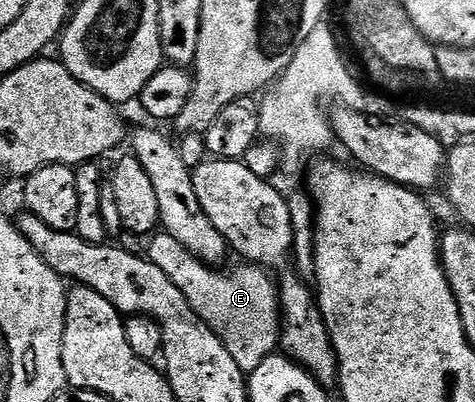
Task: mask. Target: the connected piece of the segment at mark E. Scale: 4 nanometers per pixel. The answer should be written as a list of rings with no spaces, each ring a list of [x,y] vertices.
[[[163,231],[149,237],[148,258],[156,266],[160,266],[160,270],[164,270],[164,274],[168,274],[168,278],[172,278],[172,282],[176,282],[180,294],[184,294],[184,298],[188,298],[188,306],[192,306],[192,310],[196,310],[196,314],[214,331],[216,338],[220,338],[220,342],[224,342],[228,354],[232,354],[232,359],[236,361],[236,366],[240,366],[242,372],[247,374],[254,372],[256,366],[260,366],[260,362],[264,362],[279,351],[278,285],[275,277],[267,269],[249,262],[242,262],[239,263],[239,268],[234,268],[231,272],[222,272],[226,270],[219,270],[217,267],[207,264],[205,260],[198,260],[191,252],[184,250],[184,246],[180,246],[180,242],[176,242],[176,238],[172,238]]]

